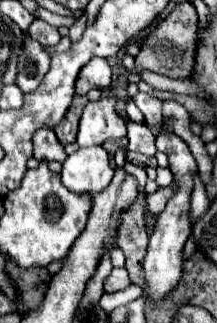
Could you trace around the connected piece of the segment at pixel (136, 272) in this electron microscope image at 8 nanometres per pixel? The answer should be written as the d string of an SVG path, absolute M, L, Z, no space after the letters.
M143 193L133 203L133 209L123 215L121 231L117 239L117 247L123 249L127 263L125 269L129 271L131 283L138 285L144 291L145 277L143 277L143 259L145 259L148 247L148 233L145 219L143 219Z

